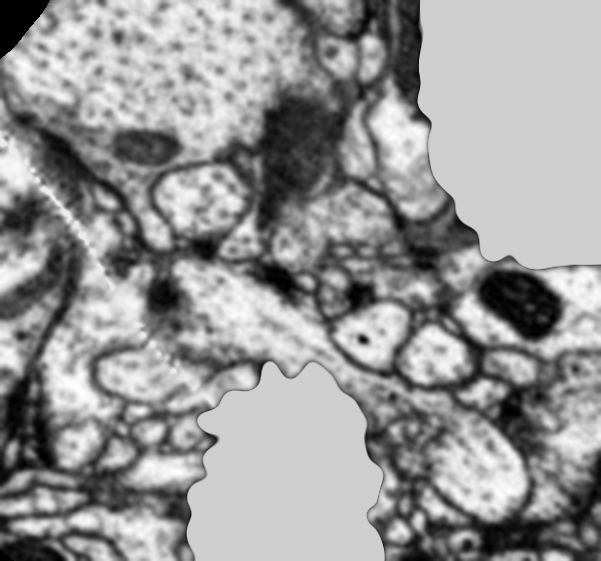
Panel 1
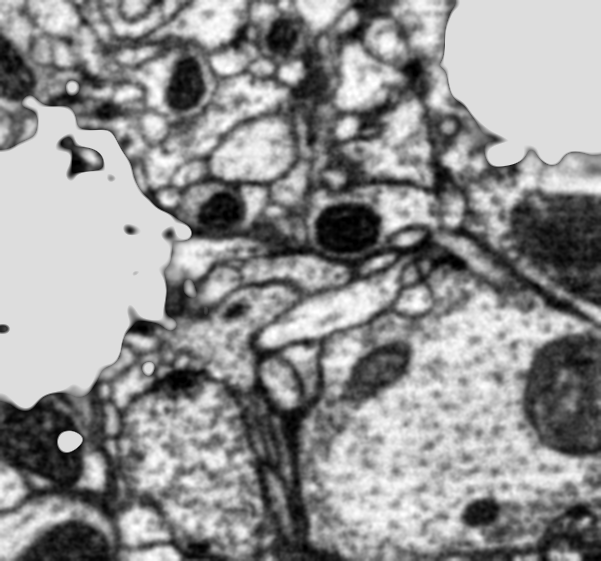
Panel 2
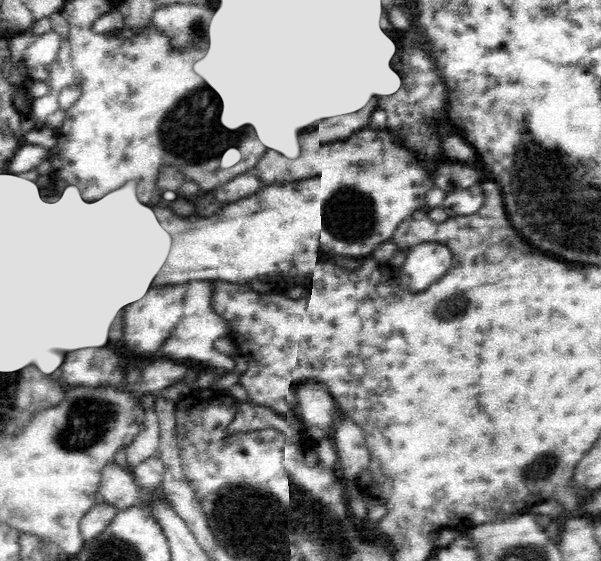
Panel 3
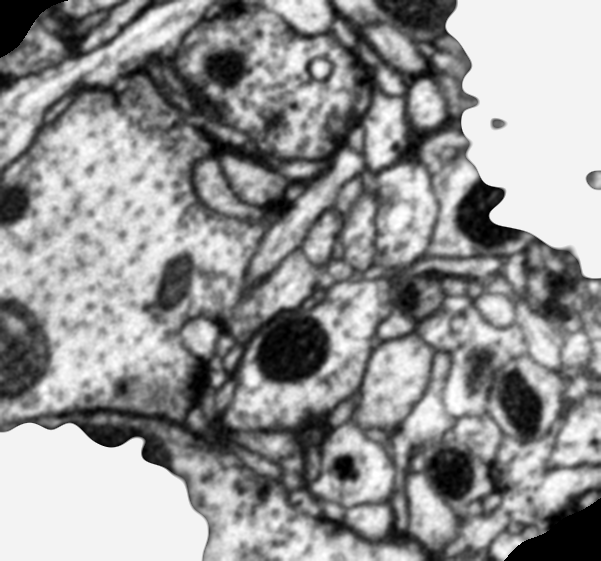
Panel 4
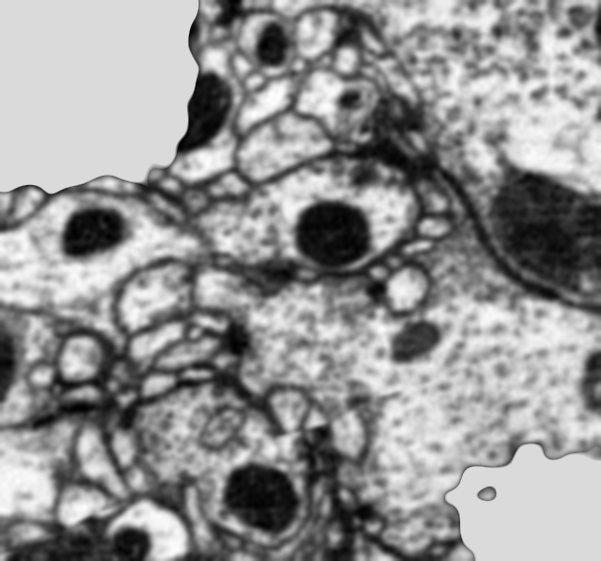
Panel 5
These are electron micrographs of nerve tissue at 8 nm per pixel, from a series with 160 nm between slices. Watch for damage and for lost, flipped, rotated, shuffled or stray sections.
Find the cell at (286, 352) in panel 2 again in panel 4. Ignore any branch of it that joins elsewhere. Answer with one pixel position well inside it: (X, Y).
(210, 182)

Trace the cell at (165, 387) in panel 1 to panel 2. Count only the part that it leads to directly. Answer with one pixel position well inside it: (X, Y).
(259, 152)

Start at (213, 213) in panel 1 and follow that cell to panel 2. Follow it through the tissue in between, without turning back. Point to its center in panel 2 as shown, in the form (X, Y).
(414, 302)

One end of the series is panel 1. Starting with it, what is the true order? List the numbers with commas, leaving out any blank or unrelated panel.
1, 3, 5, 4, 2

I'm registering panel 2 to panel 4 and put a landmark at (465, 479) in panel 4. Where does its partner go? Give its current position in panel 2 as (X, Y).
(274, 24)

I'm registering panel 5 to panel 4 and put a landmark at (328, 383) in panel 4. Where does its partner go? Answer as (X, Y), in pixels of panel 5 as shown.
(321, 185)

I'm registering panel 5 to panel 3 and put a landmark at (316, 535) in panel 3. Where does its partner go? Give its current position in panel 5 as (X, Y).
(329, 546)

